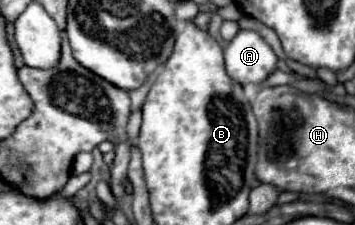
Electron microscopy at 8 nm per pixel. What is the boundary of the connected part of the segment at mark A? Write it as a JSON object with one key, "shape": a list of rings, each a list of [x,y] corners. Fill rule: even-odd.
{"shape":[[[239,31],[225,49],[227,73],[241,85],[261,85],[275,65],[277,55],[257,31]]]}

